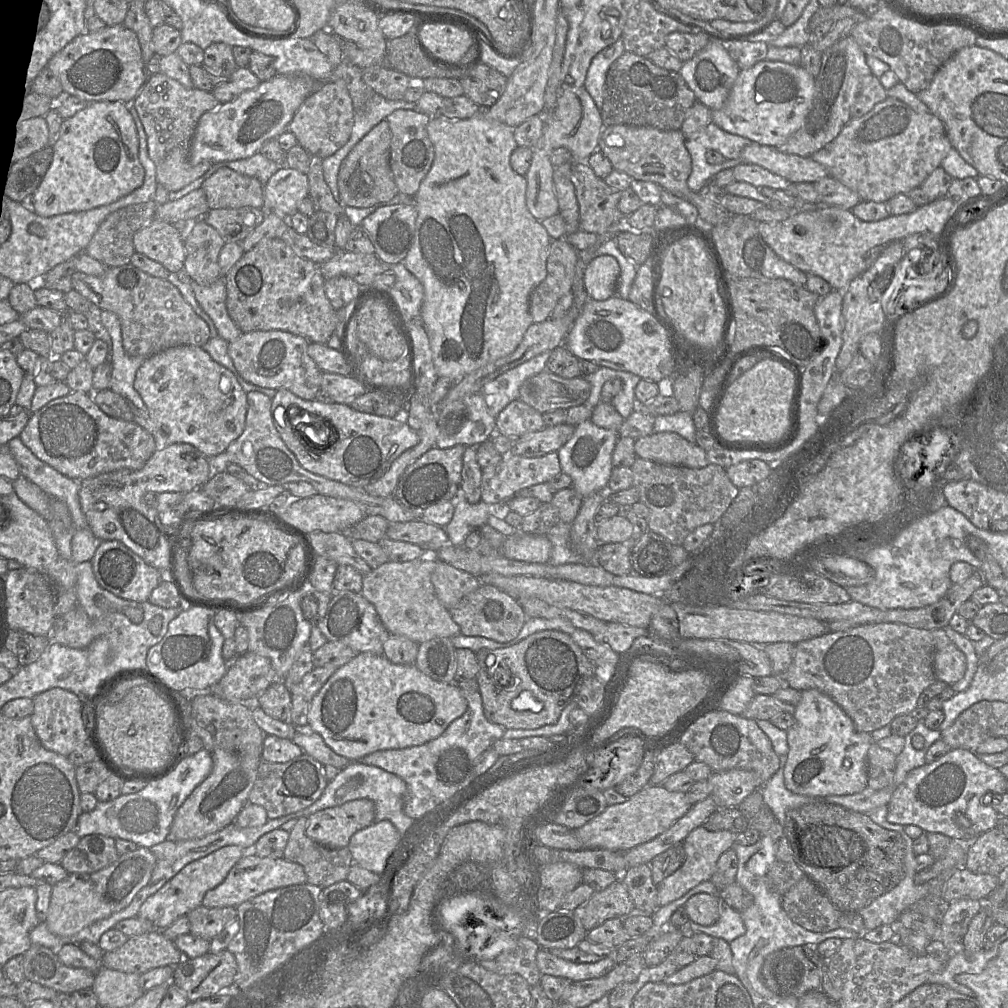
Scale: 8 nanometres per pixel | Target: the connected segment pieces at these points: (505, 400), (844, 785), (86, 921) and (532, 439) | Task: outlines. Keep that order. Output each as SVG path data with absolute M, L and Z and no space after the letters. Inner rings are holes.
M545 351L484 385L482 394L494 417L510 402L518 400L519 389L527 379L546 370L550 353Z
M815 688L801 691L793 716L795 723L787 730L786 788L805 796L850 795L863 791L868 782L868 750L874 741L871 733L857 730L835 701Z
M138 847L120 855L109 866L90 874L69 874L53 885L50 906L45 923L49 931L61 937L71 937L93 923L106 919L126 908L135 895L151 879L156 858L150 848Z
M561 424L515 438L510 454L527 458L557 452L573 435L575 426Z

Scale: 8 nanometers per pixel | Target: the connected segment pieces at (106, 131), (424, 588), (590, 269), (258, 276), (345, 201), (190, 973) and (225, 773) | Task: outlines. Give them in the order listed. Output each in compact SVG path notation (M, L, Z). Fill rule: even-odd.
M90 102L83 110L62 121L52 146L52 160L31 197L33 213L52 217L82 212L113 203L143 184L144 168L138 158L139 140L133 117L124 102Z
M425 553L412 561L388 561L363 574L361 594L375 606L390 634L406 637L418 644L436 637L452 638L461 634L459 625L438 599L431 580L437 561Z
M601 255L590 261L583 275L585 290L590 299L604 301L616 295L620 266L610 255Z
M280 238L263 239L244 252L223 279L228 314L243 333L283 330L321 344L336 339L337 311L326 296L320 264L297 255Z
M386 120L375 125L351 149L339 167L337 185L341 206L368 208L391 200L399 193L390 168L391 131Z
M212 950L199 957L184 958L174 967L171 983L176 984L189 1001L197 1001L232 990L237 972L238 964L231 951Z
M216 749L211 753L212 771L177 810L168 839L184 841L215 833L233 823L239 812L249 803L249 794L254 786L262 757L238 756L224 749Z

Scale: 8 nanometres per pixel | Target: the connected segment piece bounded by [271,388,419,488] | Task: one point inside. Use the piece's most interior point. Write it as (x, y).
(365, 446)

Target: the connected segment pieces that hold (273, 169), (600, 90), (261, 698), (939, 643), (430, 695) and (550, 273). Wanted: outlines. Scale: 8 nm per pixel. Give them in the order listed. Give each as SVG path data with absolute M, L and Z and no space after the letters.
M260 152L255 155L236 161L224 161L212 164L211 167L202 175L203 181L210 177L219 168L226 167L245 176L258 179L263 185L285 164L277 164L267 159Z
M619 38L596 54L591 61L584 87L593 98L599 111L603 106L604 86L609 68L625 51L623 41Z
M274 682L257 697L257 704L274 719L291 723L292 700L284 682Z
M944 629L932 631L935 638L934 673L937 680L949 686L960 681L966 673L965 654L948 638Z
M360 652L337 668L313 697L308 712L308 725L335 753L350 761L360 761L375 751L403 749L431 741L439 737L466 710L467 701L456 683L434 680L420 671L416 664L395 664L384 654Z
M560 214L553 215L541 221L549 236L553 239L549 246L546 262L547 275L545 279L532 291L529 300L530 314L533 323L541 323L548 320L558 300L572 289L576 264L579 252L566 240L566 224Z

